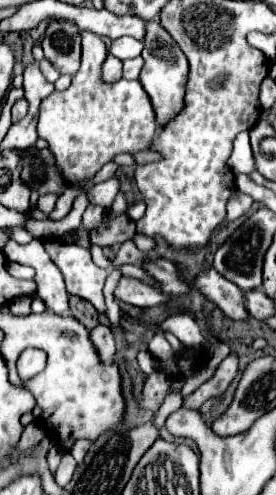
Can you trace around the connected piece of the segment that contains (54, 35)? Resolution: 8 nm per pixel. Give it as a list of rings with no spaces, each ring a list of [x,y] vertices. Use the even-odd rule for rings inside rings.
[[[52,20],[42,40],[44,56],[60,74],[76,74],[80,68],[80,30],[68,20]]]

